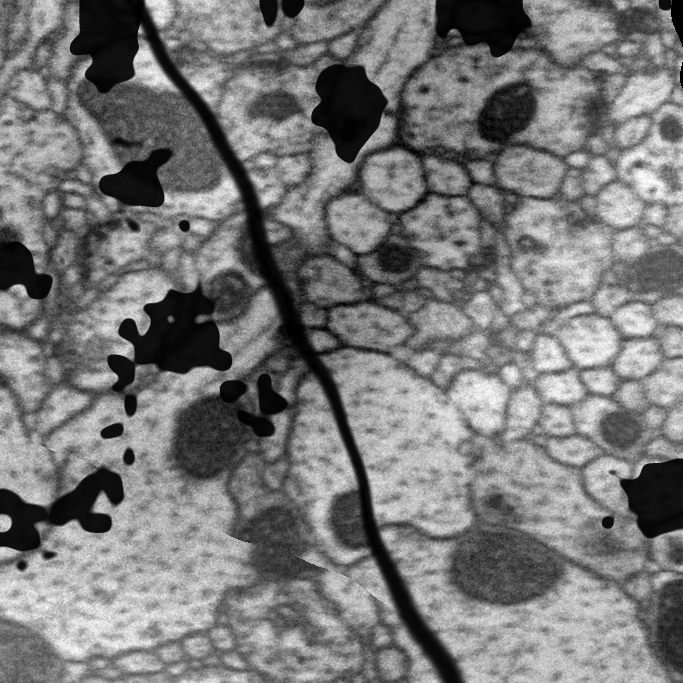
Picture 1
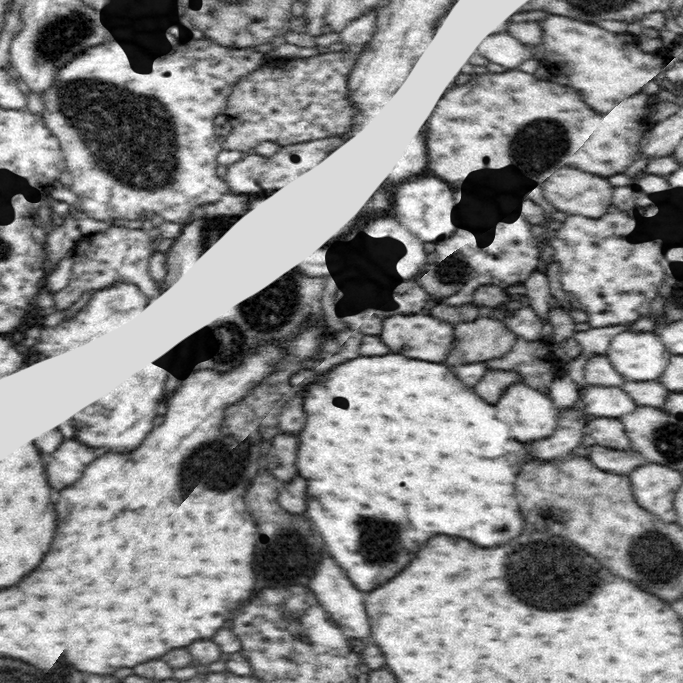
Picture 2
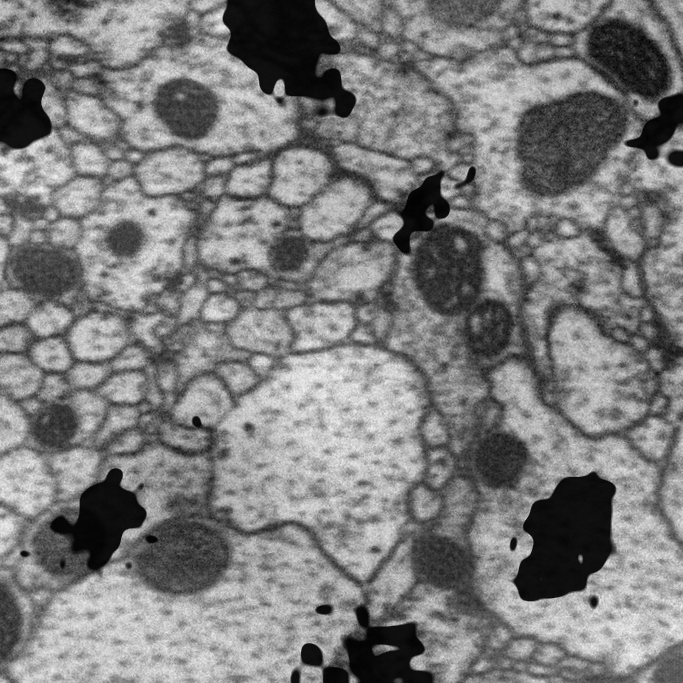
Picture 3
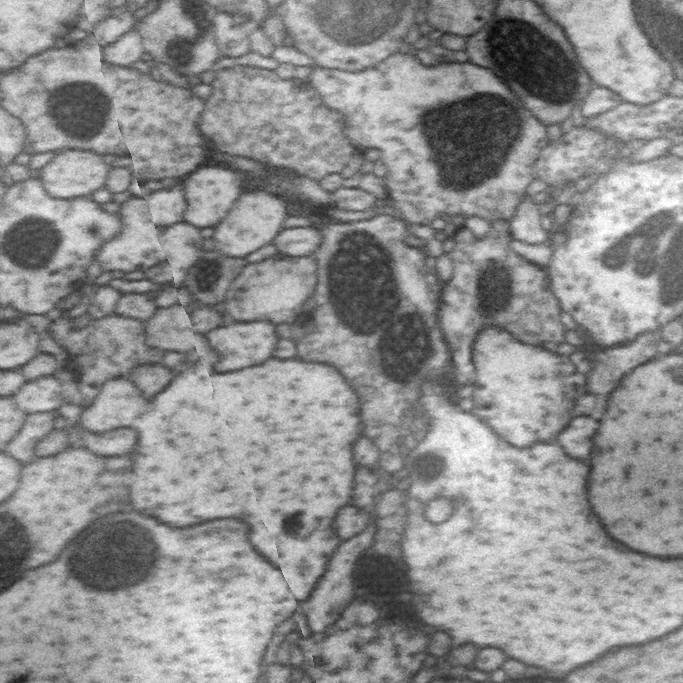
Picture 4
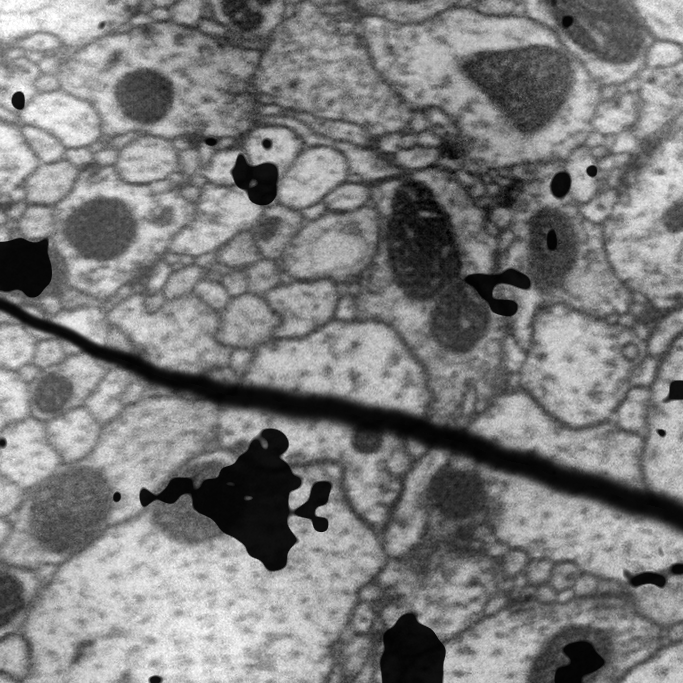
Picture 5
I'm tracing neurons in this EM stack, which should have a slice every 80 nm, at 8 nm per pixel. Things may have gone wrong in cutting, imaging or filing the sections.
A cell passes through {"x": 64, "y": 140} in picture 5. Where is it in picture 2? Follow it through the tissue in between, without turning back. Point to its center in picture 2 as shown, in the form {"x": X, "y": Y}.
{"x": 661, "y": 141}

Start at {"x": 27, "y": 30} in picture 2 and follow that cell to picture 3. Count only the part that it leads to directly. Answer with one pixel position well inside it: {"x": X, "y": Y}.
{"x": 627, "y": 44}

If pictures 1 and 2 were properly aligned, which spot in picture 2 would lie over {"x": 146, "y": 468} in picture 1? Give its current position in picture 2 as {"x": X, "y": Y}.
{"x": 153, "y": 510}

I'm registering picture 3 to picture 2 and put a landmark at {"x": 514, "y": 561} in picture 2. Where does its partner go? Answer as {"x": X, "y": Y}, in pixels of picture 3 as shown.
{"x": 213, "y": 545}

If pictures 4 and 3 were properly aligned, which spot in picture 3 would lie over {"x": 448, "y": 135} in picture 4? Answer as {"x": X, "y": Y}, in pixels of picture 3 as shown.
{"x": 541, "y": 129}

